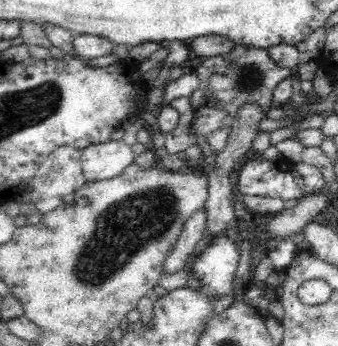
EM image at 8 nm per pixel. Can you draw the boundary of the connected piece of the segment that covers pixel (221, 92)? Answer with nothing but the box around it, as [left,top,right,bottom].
[189,44,291,156]

